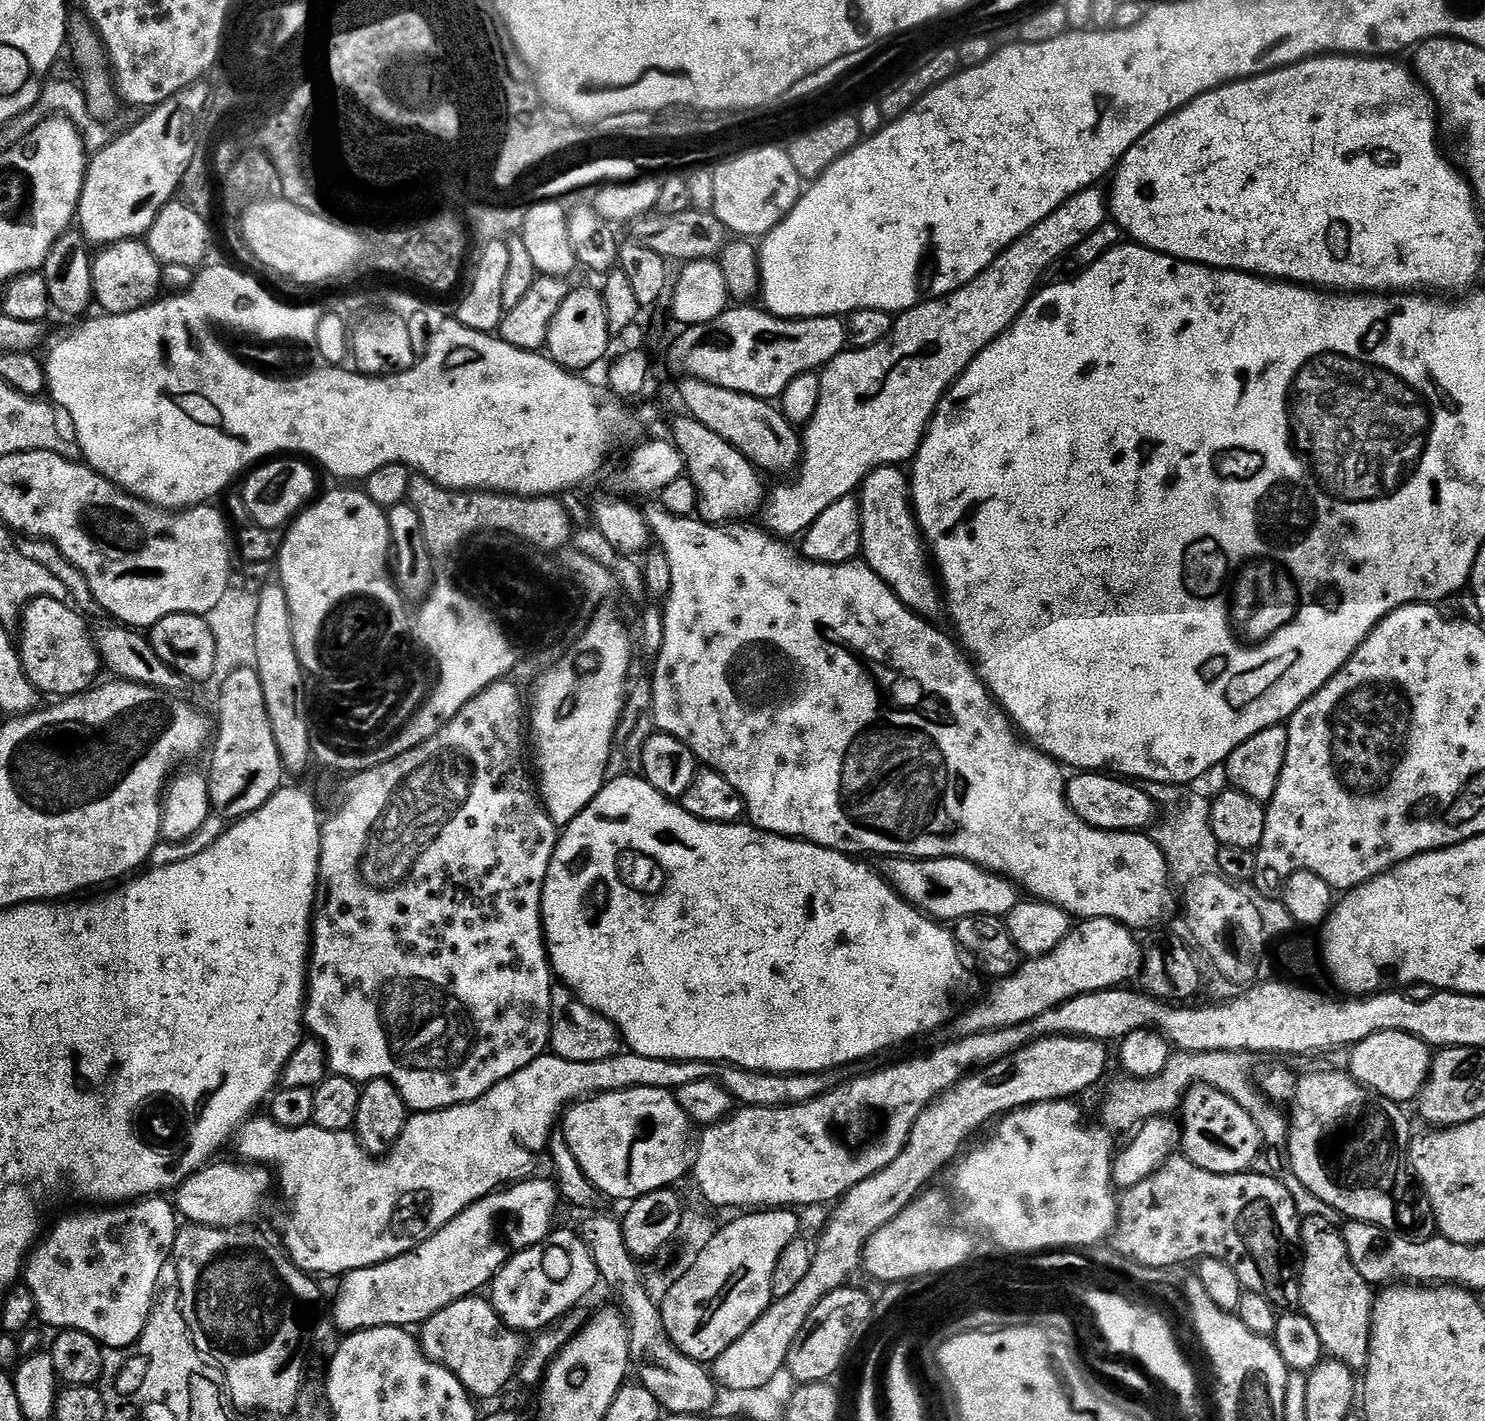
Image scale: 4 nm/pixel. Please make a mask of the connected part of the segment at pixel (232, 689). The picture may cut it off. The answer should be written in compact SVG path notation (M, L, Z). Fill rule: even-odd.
M256 669L235 671L221 684L218 695L216 720L220 723L220 733L217 736L215 733L210 748L212 765L206 771L208 797L212 803L212 812L221 821L235 822L249 816L276 795L282 787L280 779L285 779L286 773L274 742L274 732L270 730L266 700Z

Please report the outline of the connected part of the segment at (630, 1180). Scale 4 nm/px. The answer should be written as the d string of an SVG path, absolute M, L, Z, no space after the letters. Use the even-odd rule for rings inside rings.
M627 1088L621 1092L602 1092L599 1096L585 1098L571 1105L562 1116L562 1131L566 1142L570 1146L570 1154L574 1154L574 1158L578 1162L578 1166L582 1166L586 1178L600 1192L601 1197L608 1199L609 1196L612 1200L624 1200L623 1202L634 1201L639 1196L657 1192L660 1188L671 1189L675 1180L682 1179L687 1172L689 1175L690 1148L688 1152L688 1128L690 1129L690 1121L687 1114L682 1110L682 1106L676 1100L675 1095L666 1088Z

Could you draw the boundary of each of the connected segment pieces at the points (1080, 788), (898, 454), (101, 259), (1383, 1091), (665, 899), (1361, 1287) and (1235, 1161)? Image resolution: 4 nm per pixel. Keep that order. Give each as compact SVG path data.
M1080 770L1073 776L1076 777L1073 780L1071 777L1066 784L1068 805L1092 828L1101 828L1104 832L1131 832L1147 829L1153 823L1154 801L1139 783L1100 770Z
M1093 186L1074 194L1065 204L1058 206L1054 214L1038 222L1038 226L1014 241L991 266L982 270L982 274L975 276L957 292L937 300L926 300L909 312L899 313L890 334L882 338L882 342L869 348L852 348L839 352L829 364L824 365L819 373L818 410L814 410L814 418L802 432L802 463L798 468L800 481L789 488L778 489L773 496L771 493L770 503L766 508L767 527L777 537L799 537L807 532L827 508L834 506L834 502L853 495L871 472L888 465L907 465L915 457L942 397L967 370L974 357L1011 328L1021 310L1028 305L1030 297L1037 291L1041 283L1040 275L1051 264L1055 265L1061 256L1067 256L1074 246L1078 246L1078 242L1082 242L1082 238L1086 238L1086 234L1098 230L1098 226L1109 219L1110 209L1106 196L1100 190Z
M143 239L119 240L117 244L109 244L103 250L97 251L92 261L92 294L97 305L101 304L103 311L109 316L130 314L139 308L145 308L161 295L160 283L161 263L148 249Z
M1379 1032L1352 1048L1352 1067L1350 1075L1353 1080L1365 1088L1385 1096L1387 1100L1405 1102L1415 1101L1424 1083L1428 1081L1428 1072L1432 1068L1433 1053L1429 1045L1423 1044L1405 1032Z
M627 775L616 780L609 780L600 789L599 794L588 803L586 810L578 814L559 833L556 849L552 855L552 861L548 867L548 873L544 879L542 890L542 902L540 903L540 919L544 922L544 942L548 949L548 963L551 965L555 979L565 984L567 991L575 999L604 1016L620 1031L623 1043L631 1051L646 1058L655 1060L706 1060L709 1062L723 1062L728 1066L746 1068L750 1072L779 1072L781 1074L795 1074L798 1072L831 1073L831 1068L840 1068L843 1064L856 1064L859 1060L868 1060L887 1048L896 1048L907 1040L912 1040L916 1035L924 1036L935 1028L945 1027L949 1020L944 1017L948 1007L944 1000L951 1000L948 996L948 988L952 988L952 968L956 965L956 959L962 955L955 937L948 932L943 923L937 922L931 916L924 915L908 901L901 899L899 895L884 881L879 871L866 868L859 864L859 859L843 852L835 852L829 848L823 848L817 844L809 844L806 840L794 840L790 836L779 836L773 832L763 832L760 828L752 827L748 822L734 824L715 824L694 818L694 814L686 814L686 810L679 802L673 802L669 797L663 796L650 782L639 775Z
M1318 1216L1303 1217L1300 1221L1300 1246L1302 1259L1298 1264L1300 1274L1299 1311L1310 1322L1314 1322L1314 1330L1318 1330L1318 1338L1322 1342L1325 1353L1333 1360L1341 1360L1346 1367L1363 1370L1368 1365L1368 1346L1372 1337L1372 1302L1374 1288L1354 1270L1354 1262L1350 1262L1350 1254L1346 1254L1344 1233L1337 1225L1331 1224Z
M1197 1083L1184 1093L1183 1110L1182 1152L1190 1162L1194 1162L1194 1166L1214 1174L1233 1176L1236 1172L1249 1171L1255 1160L1257 1163L1262 1152L1258 1126L1234 1098L1209 1085Z

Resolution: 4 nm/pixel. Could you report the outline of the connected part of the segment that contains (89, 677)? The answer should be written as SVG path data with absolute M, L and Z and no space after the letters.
M38 598L25 608L22 617L24 637L18 640L18 651L24 673L37 693L49 692L56 696L52 698L67 698L89 691L97 683L96 675L102 672L102 663L97 641L94 634L92 638L87 623L89 621L75 607L63 600Z

